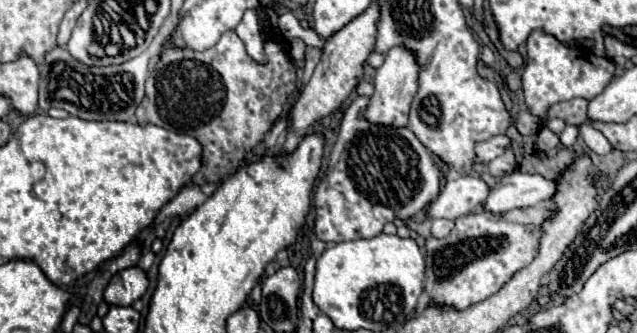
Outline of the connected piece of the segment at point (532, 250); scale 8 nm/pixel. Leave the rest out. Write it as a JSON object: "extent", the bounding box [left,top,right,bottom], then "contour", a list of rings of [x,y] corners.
{"extent":[426,207,552,309],"contour":[[[526,207],[514,209],[502,215],[494,213],[476,213],[464,215],[456,219],[456,227],[444,239],[426,239],[426,291],[432,295],[432,303],[450,305],[454,309],[466,309],[472,303],[484,301],[492,293],[496,293],[516,271],[526,267],[538,249],[540,239],[540,223],[552,215],[550,207]]]}

